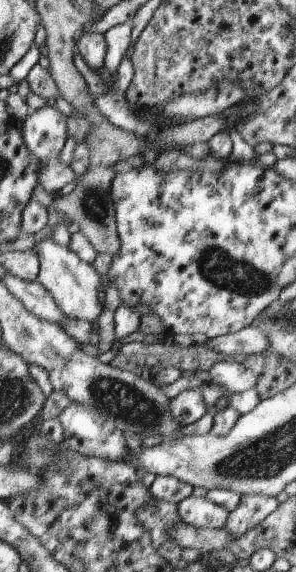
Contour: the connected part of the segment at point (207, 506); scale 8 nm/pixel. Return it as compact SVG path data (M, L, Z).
M190 495L176 504L180 520L195 529L221 529L226 524L227 512L205 497Z

